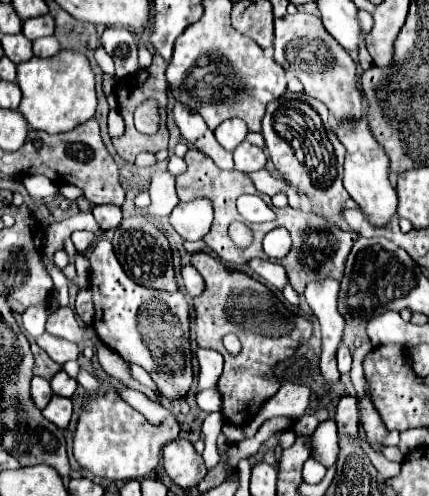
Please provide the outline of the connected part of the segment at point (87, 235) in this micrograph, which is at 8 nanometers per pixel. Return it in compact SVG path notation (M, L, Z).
M74 231L74 233L72 233L72 241L74 241L78 253L84 253L84 251L94 243L94 237L96 237L96 235L90 233L90 231Z

